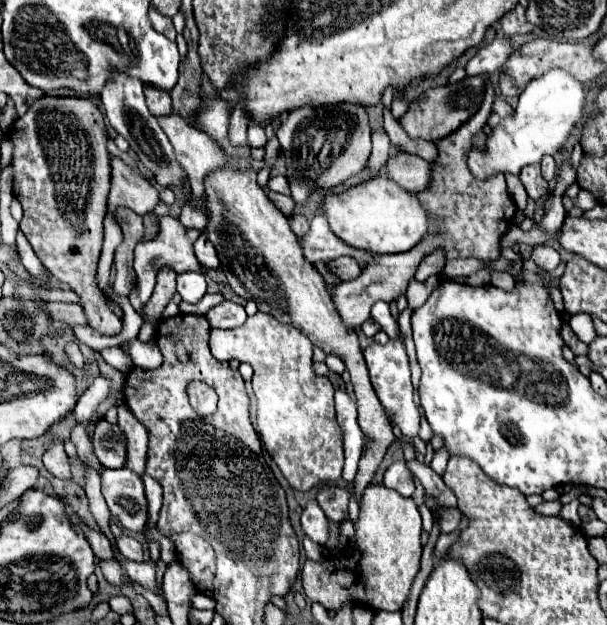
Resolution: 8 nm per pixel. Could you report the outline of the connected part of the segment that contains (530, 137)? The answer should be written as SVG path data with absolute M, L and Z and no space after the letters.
M554 68L548 74L544 74L542 78L532 80L524 88L524 92L520 94L518 106L514 110L514 116L502 120L502 124L498 128L494 128L492 134L488 136L486 150L480 152L474 146L470 148L468 166L470 166L472 174L478 180L486 180L490 174L496 174L496 172L518 174L526 164L536 164L536 162L542 162L544 156L556 156L556 154L560 154L566 148L568 138L572 136L572 132L576 130L576 126L580 124L584 104L586 104L586 88L584 88L584 84L580 80L576 80L572 74L568 74L568 72L560 70L560 68Z

